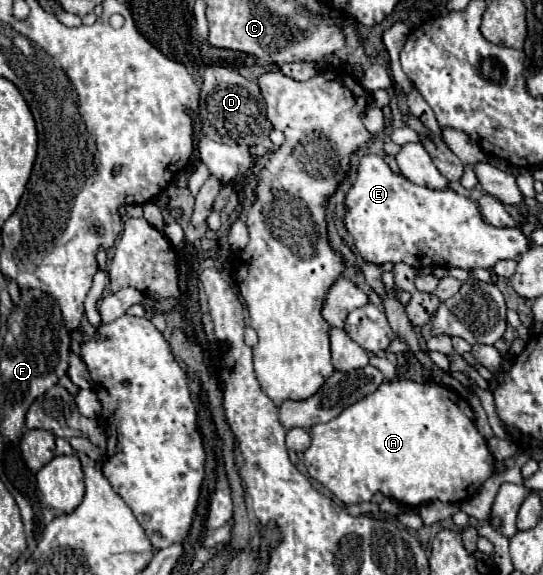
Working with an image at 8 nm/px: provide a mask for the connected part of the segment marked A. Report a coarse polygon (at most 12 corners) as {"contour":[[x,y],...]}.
{"contour":[[385,381],[315,425],[343,503],[459,503],[493,475],[471,405]]}

